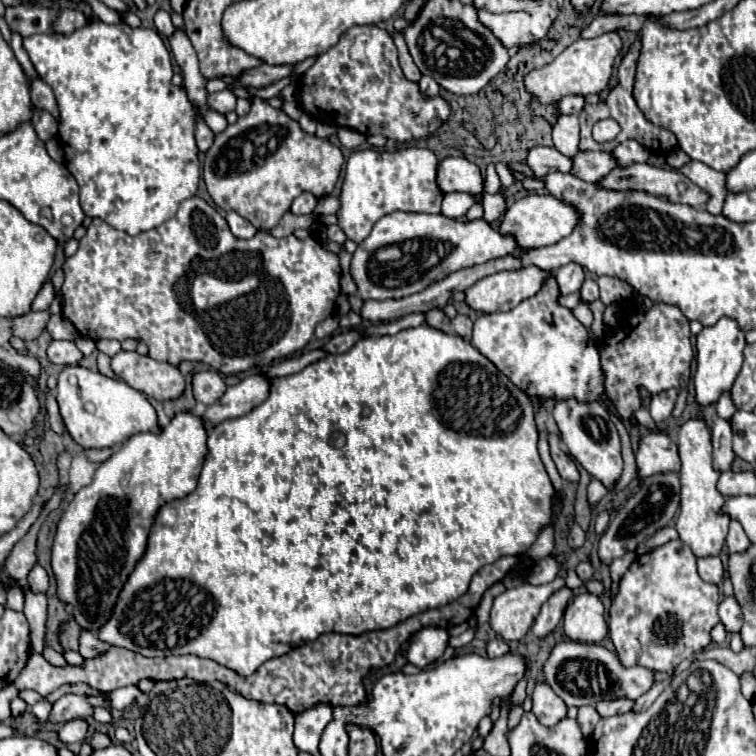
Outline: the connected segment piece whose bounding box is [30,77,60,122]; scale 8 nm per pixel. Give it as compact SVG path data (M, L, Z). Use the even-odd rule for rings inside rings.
M40 77L32 79L30 83L30 95L32 95L32 103L38 107L38 109L44 109L48 113L52 113L57 122L60 122L60 114L58 107L56 107L56 99L54 99L54 91L50 89L48 83L44 83Z

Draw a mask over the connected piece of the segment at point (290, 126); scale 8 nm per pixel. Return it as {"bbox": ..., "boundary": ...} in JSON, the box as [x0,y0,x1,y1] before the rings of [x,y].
{"bbox":[202,97,344,229],"boundary":[[[256,97],[252,99],[252,109],[246,117],[240,117],[236,123],[228,125],[222,133],[216,135],[214,145],[206,151],[202,175],[210,197],[220,209],[236,211],[256,229],[272,229],[278,225],[280,217],[290,209],[290,203],[300,193],[308,191],[318,199],[330,195],[338,181],[342,165],[344,157],[340,147],[332,145],[328,139],[304,133],[298,121],[290,119],[282,109],[274,109],[268,101]]]}

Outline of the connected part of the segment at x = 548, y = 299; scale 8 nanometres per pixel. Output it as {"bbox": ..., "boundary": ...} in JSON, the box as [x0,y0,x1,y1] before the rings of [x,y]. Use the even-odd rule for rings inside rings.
{"bbox":[472,277,604,401],"boundary":[[[552,277],[538,295],[518,307],[506,313],[480,315],[474,321],[472,345],[530,397],[564,399],[574,395],[582,401],[594,401],[604,393],[598,351],[586,343],[588,329],[572,317],[570,309],[556,303],[558,295],[556,279]]]}

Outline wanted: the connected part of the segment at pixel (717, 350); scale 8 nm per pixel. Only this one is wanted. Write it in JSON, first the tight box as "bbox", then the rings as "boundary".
{"bbox":[694,317,744,405],"boundary":[[[722,317],[716,325],[704,327],[698,337],[696,337],[696,377],[694,377],[694,387],[696,387],[696,401],[700,405],[710,405],[716,403],[722,391],[728,391],[742,367],[744,361],[744,331],[740,329],[736,319]]]}

